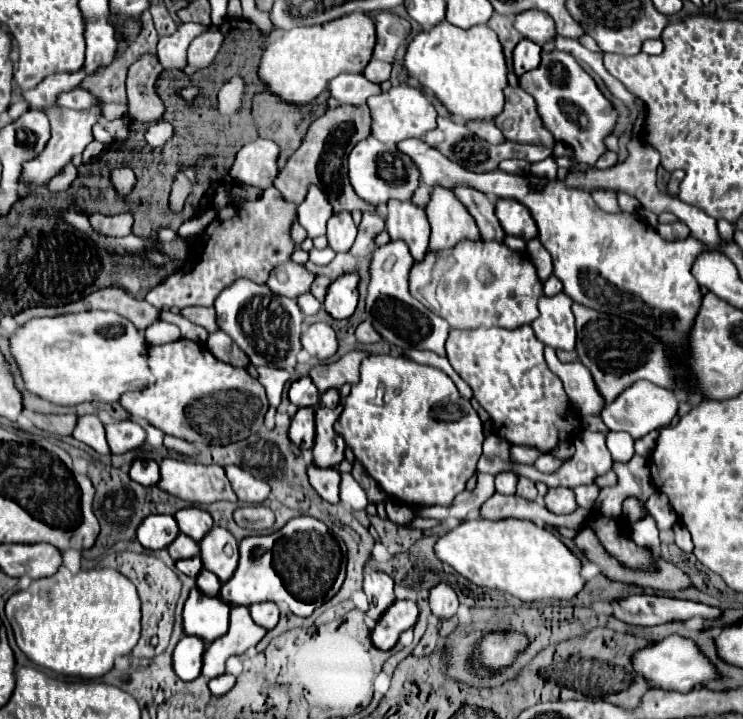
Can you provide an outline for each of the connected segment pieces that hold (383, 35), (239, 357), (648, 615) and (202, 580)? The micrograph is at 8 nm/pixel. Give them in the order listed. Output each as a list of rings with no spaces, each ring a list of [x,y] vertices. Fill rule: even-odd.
[[[380,12],[376,18],[376,48],[374,48],[374,58],[384,60],[384,62],[394,62],[394,56],[402,42],[408,38],[412,26],[408,20],[400,18],[394,12]]]
[[[222,330],[210,334],[210,352],[218,360],[228,362],[232,366],[238,366],[238,368],[248,368],[250,366],[250,358]]]
[[[628,596],[614,604],[614,616],[628,624],[658,626],[666,622],[684,622],[694,616],[716,620],[722,616],[720,608],[712,608],[692,600],[676,600],[668,596]]]
[[[202,570],[200,576],[196,578],[196,584],[206,596],[218,596],[220,586],[222,586],[218,576],[214,576],[214,572],[210,572],[210,570]]]

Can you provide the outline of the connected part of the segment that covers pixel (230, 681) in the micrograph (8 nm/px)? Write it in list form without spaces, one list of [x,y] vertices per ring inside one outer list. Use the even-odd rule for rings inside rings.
[[[226,672],[226,674],[216,676],[214,680],[210,680],[210,690],[212,690],[214,696],[222,696],[222,694],[226,694],[234,684],[236,684],[236,676]]]

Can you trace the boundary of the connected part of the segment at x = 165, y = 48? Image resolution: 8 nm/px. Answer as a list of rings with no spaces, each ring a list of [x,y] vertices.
[[[188,22],[188,24],[182,24],[176,34],[160,38],[160,42],[158,42],[160,64],[166,70],[170,70],[170,68],[184,70],[184,66],[186,66],[186,50],[188,50],[190,42],[196,36],[200,36],[202,32],[208,32],[210,28],[214,28],[214,26],[202,26],[202,24]]]

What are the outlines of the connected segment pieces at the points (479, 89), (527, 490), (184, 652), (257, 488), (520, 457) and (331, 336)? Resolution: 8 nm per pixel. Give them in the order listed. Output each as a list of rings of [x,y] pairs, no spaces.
[[[448,22],[434,26],[432,30],[422,30],[410,44],[404,56],[404,66],[410,78],[416,78],[422,86],[434,92],[434,96],[446,106],[446,110],[454,116],[460,116],[464,122],[468,120],[494,120],[504,106],[504,88],[508,86],[508,66],[502,52],[502,44],[496,32],[488,26],[474,26],[470,30],[462,30]]]
[[[520,478],[520,482],[518,482],[518,490],[516,490],[516,496],[522,496],[522,498],[526,498],[526,500],[536,500],[538,492],[536,492],[534,482],[528,480],[528,478]]]
[[[184,636],[176,650],[174,650],[174,672],[190,682],[194,678],[200,676],[202,670],[202,652],[206,650],[206,644],[202,644],[202,640],[198,640],[198,636]]]
[[[226,466],[226,478],[232,484],[232,490],[236,492],[238,500],[244,504],[260,504],[268,498],[270,486],[262,480],[256,480],[250,472],[238,468],[238,466]]]
[[[512,445],[510,454],[514,461],[530,465],[534,464],[537,458],[542,455],[536,448],[522,445]]]
[[[316,322],[312,324],[304,334],[302,334],[302,348],[320,360],[326,360],[330,356],[336,354],[338,350],[338,340],[336,340],[336,332],[332,330],[332,326],[324,324],[324,322]]]

